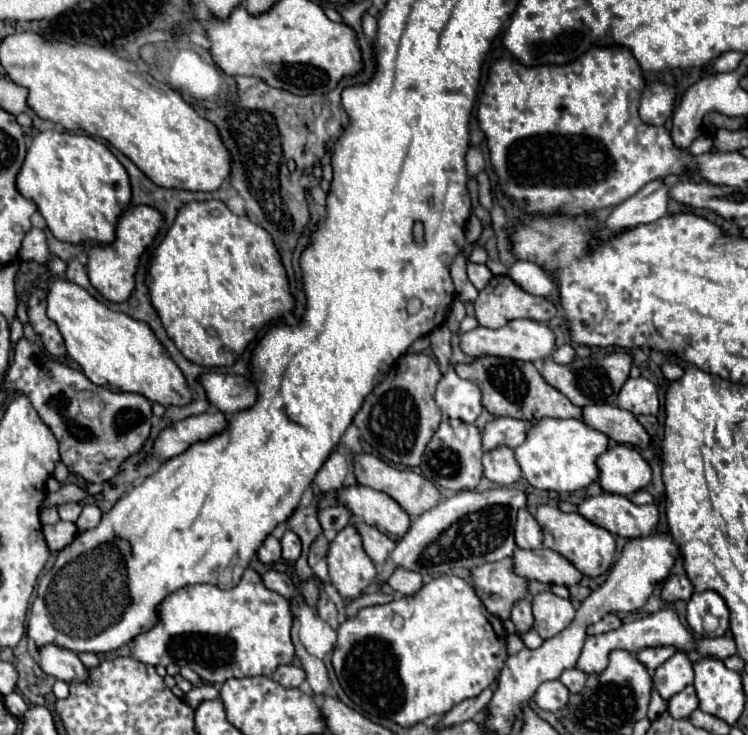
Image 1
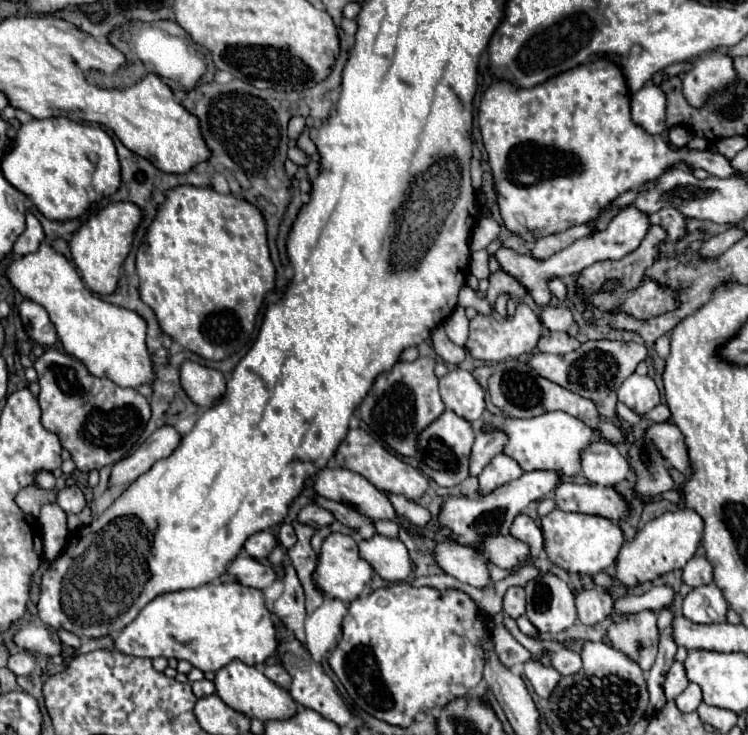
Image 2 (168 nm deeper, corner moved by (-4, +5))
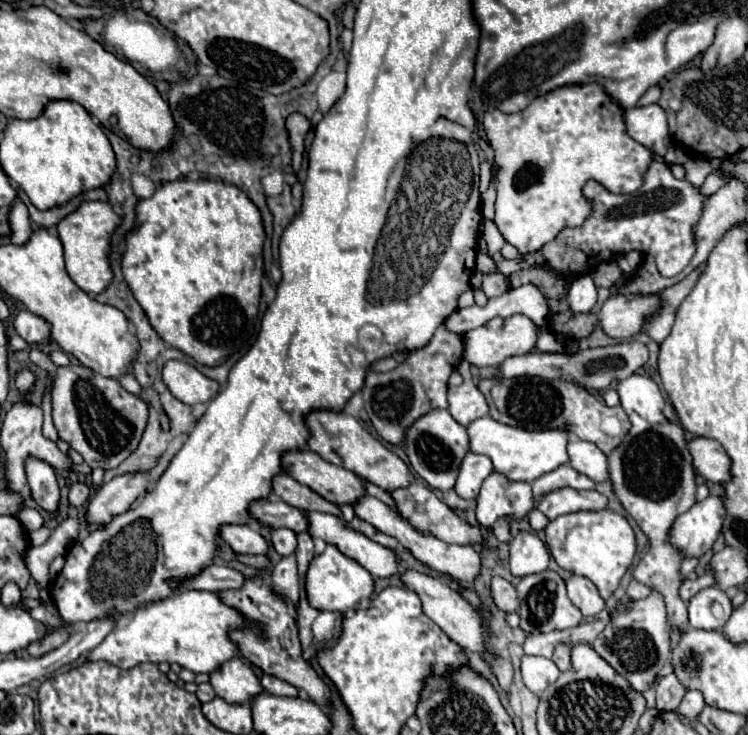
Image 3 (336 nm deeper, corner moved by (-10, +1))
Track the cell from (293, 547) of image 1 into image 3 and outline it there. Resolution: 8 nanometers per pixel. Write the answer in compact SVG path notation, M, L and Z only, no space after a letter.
M278 528L272 532L272 546L280 556L290 556L296 550L296 534L290 528Z

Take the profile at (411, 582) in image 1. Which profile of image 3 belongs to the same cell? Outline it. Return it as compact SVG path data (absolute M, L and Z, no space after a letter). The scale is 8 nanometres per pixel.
M306 512L306 516L310 520L310 526L308 526L310 536L322 538L324 542L338 546L340 552L344 552L346 556L350 556L356 562L360 562L370 574L380 576L380 578L390 578L390 576L394 576L394 574L400 572L400 564L398 564L398 558L396 558L396 554L394 554L392 548L386 548L386 546L370 540L368 536L350 530L342 518L332 516L332 514L322 514L322 512Z

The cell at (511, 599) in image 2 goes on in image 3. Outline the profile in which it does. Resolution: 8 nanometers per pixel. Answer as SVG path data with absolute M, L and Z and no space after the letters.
M494 578L492 580L492 598L494 598L496 606L500 610L508 612L508 614L510 612L518 612L518 608L520 608L520 600L518 600L516 588L510 582L502 580L502 578Z

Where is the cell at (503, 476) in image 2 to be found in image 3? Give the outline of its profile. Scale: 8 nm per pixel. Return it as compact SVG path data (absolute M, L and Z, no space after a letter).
M492 472L478 494L476 516L480 526L490 528L498 516L520 520L532 510L532 488L528 482L514 482L500 472Z

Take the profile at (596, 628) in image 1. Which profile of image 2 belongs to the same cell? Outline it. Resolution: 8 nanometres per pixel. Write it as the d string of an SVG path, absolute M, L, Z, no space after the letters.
M582 586L582 588L576 588L574 592L576 596L576 610L578 610L578 618L582 624L586 626L592 626L600 620L604 620L608 614L612 614L612 606L614 606L614 600L610 594L606 592L598 592L590 586Z

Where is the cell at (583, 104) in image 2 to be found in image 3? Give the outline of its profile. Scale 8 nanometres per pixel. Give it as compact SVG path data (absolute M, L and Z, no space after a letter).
M590 82L590 84L570 84L570 86L562 86L562 88L556 88L552 90L550 94L546 94L544 98L536 98L524 112L520 114L502 114L500 110L494 110L494 112L486 112L484 114L484 130L486 130L486 136L488 136L488 142L490 146L494 148L496 152L496 192L498 192L498 198L496 198L496 216L494 216L494 222L498 226L498 230L504 234L506 242L510 242L512 246L518 248L520 254L526 254L526 252L536 252L540 250L544 244L548 244L550 240L554 240L564 228L574 228L574 226L582 226L586 222L586 218L590 218L592 214L592 202L582 194L582 186L588 182L588 180L596 180L600 182L608 192L614 192L614 194L630 194L630 192L636 192L642 184L644 184L644 174L646 170L650 168L650 164L654 162L654 154L652 150L648 150L646 146L642 146L640 142L632 140L626 132L626 122L624 122L624 110L620 104L616 104L612 100L612 96L598 84L598 82Z

